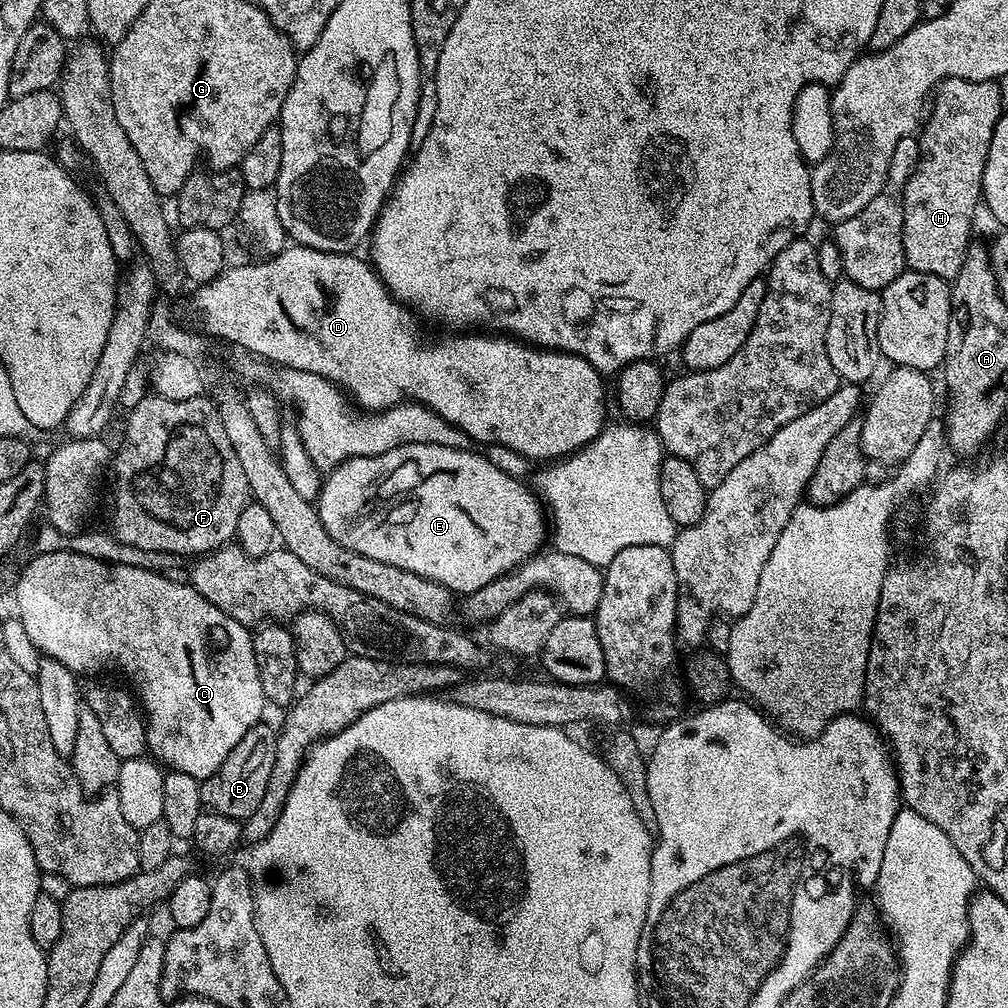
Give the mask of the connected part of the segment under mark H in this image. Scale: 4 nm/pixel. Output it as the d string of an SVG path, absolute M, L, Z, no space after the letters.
M949 76L947 80L940 81L934 93L934 103L918 136L920 164L910 182L906 182L904 191L902 246L905 265L913 272L934 274L950 282L962 270L962 262L966 262L968 246L973 239L972 219L976 216L976 203L979 205L982 200L990 138L994 138L994 126L1006 108L1000 97L1000 86L995 80L967 80Z

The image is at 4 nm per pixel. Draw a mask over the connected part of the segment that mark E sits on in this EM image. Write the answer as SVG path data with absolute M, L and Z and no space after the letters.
M407 444L394 450L386 450L381 456L359 456L342 462L323 477L320 485L320 497L314 501L316 513L320 516L322 526L334 542L341 544L354 554L362 554L366 558L374 558L374 562L386 562L386 566L398 566L402 570L410 570L422 578L430 578L442 586L446 586L454 594L463 594L482 590L486 582L494 582L502 573L517 568L523 560L529 560L546 544L546 508L539 495L531 487L527 488L521 477L511 476L502 470L487 455L468 452L467 447L451 448L450 446L434 446L433 444Z

